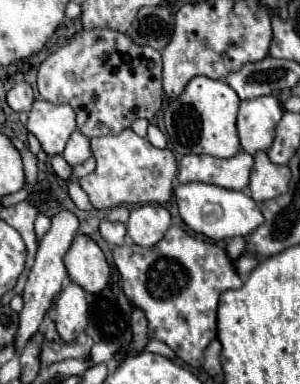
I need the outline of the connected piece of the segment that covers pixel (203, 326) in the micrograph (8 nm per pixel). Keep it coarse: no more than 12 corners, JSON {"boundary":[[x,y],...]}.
{"boundary":[[171,226],[115,246],[125,296],[189,366],[243,284],[225,248]]}

